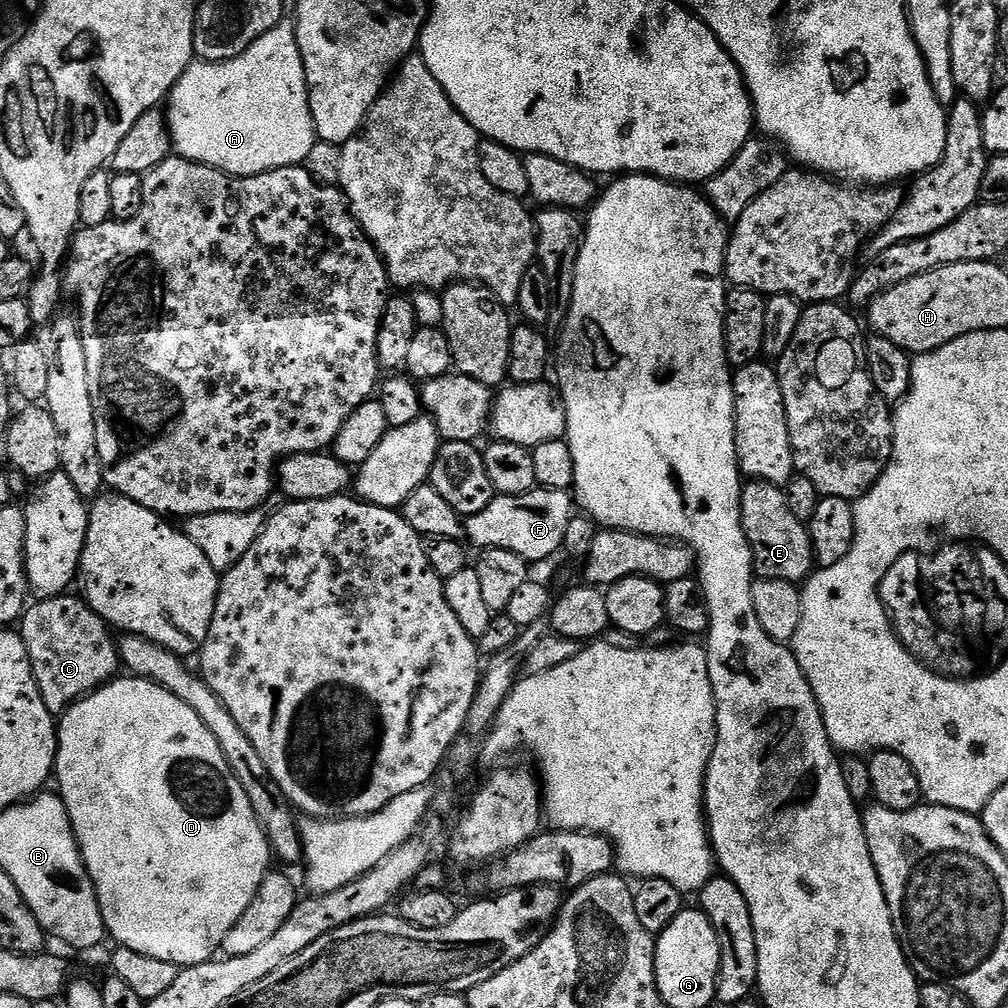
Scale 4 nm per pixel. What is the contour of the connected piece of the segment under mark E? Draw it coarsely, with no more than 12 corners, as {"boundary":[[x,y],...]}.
{"boundary":[[748,480],[740,521],[757,577],[812,575],[808,526],[783,487]]}

